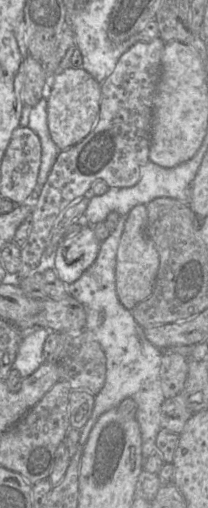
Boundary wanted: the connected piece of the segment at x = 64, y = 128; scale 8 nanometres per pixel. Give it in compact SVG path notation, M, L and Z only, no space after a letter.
M69 67L55 73L44 98L47 99L47 124L50 136L60 151L64 151L81 142L94 128L100 112L101 83L84 68Z

